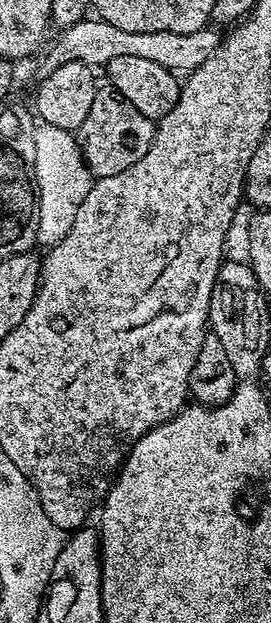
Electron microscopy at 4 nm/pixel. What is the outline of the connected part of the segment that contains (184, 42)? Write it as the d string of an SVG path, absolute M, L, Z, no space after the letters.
M84 17L64 28L51 47L49 45L44 51L36 52L27 62L20 64L16 70L16 78L20 82L31 80L32 84L37 85L60 65L79 63L97 69L105 67L114 57L148 58L176 73L190 73L200 67L219 44L220 32L213 29L217 30L206 27L194 33L130 33L117 25L110 25L104 19Z

